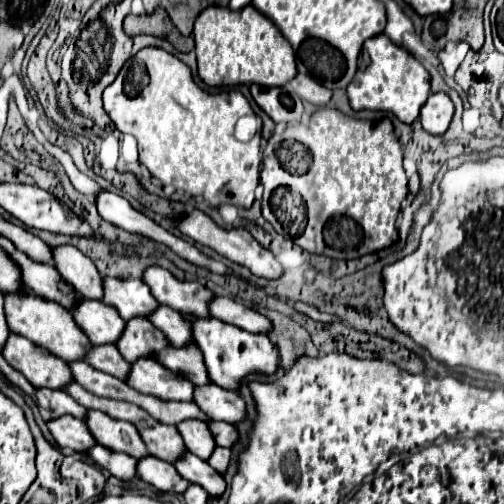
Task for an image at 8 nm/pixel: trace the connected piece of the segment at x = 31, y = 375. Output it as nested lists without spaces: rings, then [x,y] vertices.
[[[16,332],[8,336],[8,344],[4,344],[2,356],[8,360],[8,364],[12,364],[12,368],[36,384],[36,388],[62,390],[72,380],[72,372],[64,360],[44,352],[44,348],[24,340],[24,336],[16,336]]]

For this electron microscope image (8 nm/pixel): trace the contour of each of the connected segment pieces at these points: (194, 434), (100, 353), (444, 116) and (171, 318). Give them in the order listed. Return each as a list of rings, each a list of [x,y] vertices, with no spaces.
[[[182,420],[180,424],[176,424],[186,448],[200,456],[202,460],[208,460],[208,456],[212,454],[214,450],[214,438],[206,426],[204,420]]]
[[[112,344],[92,346],[92,352],[88,352],[88,360],[84,360],[84,362],[96,370],[112,374],[120,380],[126,380],[126,374],[130,370],[130,364],[120,356],[116,346],[112,346]]]
[[[444,92],[430,94],[424,108],[422,108],[422,112],[420,112],[422,128],[428,134],[440,136],[440,134],[444,134],[448,130],[452,114],[454,114],[454,104],[448,98],[448,94],[444,94]]]
[[[160,304],[160,308],[156,308],[156,312],[152,312],[152,316],[148,316],[148,320],[152,320],[152,324],[164,332],[164,336],[168,336],[168,340],[172,340],[172,344],[182,346],[192,342],[192,328],[188,326],[190,322],[182,318],[180,312],[168,308],[166,304]]]

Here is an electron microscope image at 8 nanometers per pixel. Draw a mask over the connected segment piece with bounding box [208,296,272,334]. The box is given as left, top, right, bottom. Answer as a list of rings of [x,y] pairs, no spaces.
[[[214,296],[214,300],[208,304],[208,312],[210,316],[222,320],[222,322],[228,322],[228,324],[234,324],[242,330],[248,330],[252,334],[264,334],[264,332],[270,332],[272,330],[272,324],[268,318],[264,318],[262,314],[258,314],[256,310],[244,306],[244,304],[238,304],[236,300],[232,298],[222,298],[222,296]]]

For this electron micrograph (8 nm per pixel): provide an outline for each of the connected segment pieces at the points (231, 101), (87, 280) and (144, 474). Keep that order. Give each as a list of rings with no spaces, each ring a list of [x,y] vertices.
[[[144,48],[122,66],[118,78],[104,90],[102,102],[116,130],[132,134],[138,140],[138,160],[148,168],[152,178],[162,184],[172,184],[190,196],[202,196],[212,208],[222,204],[234,204],[238,208],[252,206],[260,180],[260,132],[250,142],[238,142],[234,138],[236,120],[252,114],[250,102],[238,90],[208,94],[194,84],[190,68],[176,56],[160,48]]]
[[[60,244],[52,248],[52,262],[60,276],[74,286],[74,290],[92,300],[102,300],[102,276],[98,274],[94,262],[84,256],[78,248],[70,244]]]
[[[154,456],[138,460],[136,476],[162,492],[184,492],[188,488],[188,480],[184,480],[172,464],[166,460],[156,460]]]

